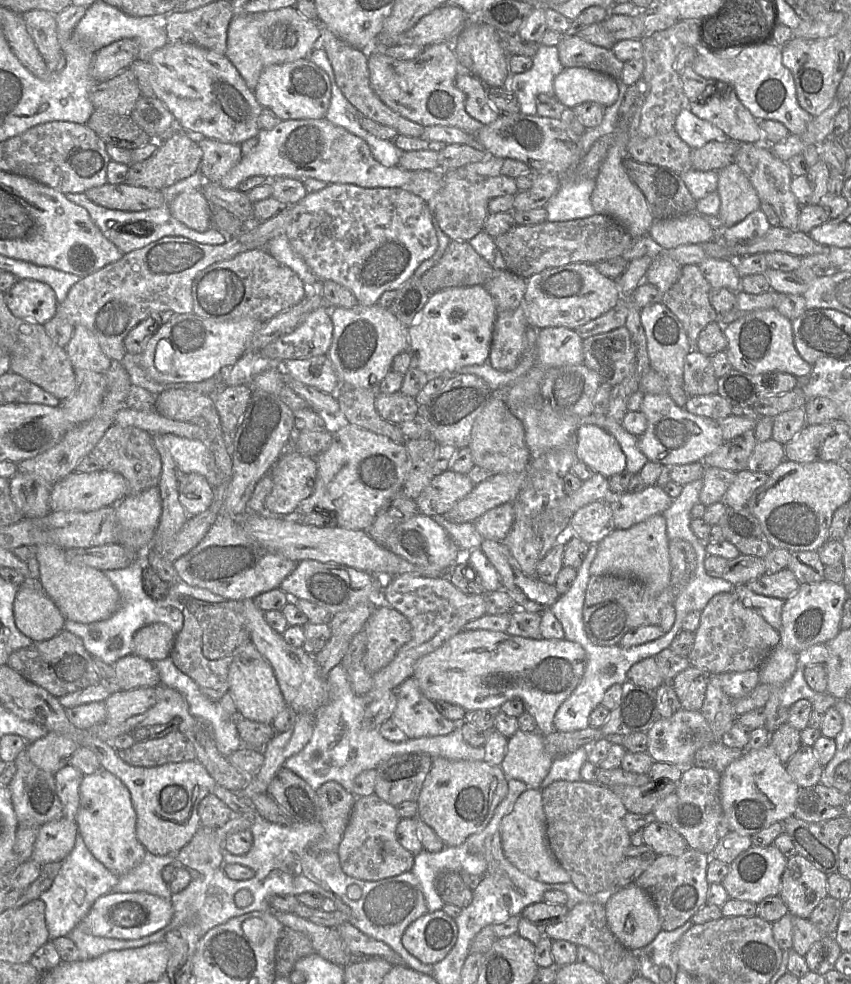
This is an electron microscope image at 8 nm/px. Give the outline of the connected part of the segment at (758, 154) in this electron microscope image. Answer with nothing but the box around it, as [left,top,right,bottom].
[734,143,801,230]

